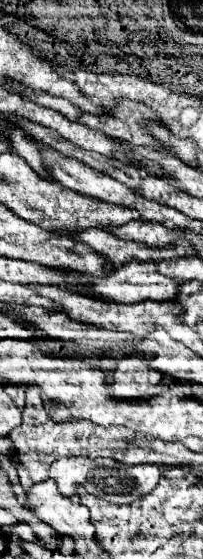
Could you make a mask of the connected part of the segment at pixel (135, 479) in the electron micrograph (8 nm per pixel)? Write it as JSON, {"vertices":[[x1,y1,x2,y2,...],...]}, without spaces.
{"vertices":[[67,457,57,459,51,465,49,477,53,477,59,485,59,493,73,495,75,487,81,485,87,493,101,497,109,503,131,503,139,497,145,497,155,489,161,477,161,469,157,465,125,465,115,459,89,459,89,457]]}

